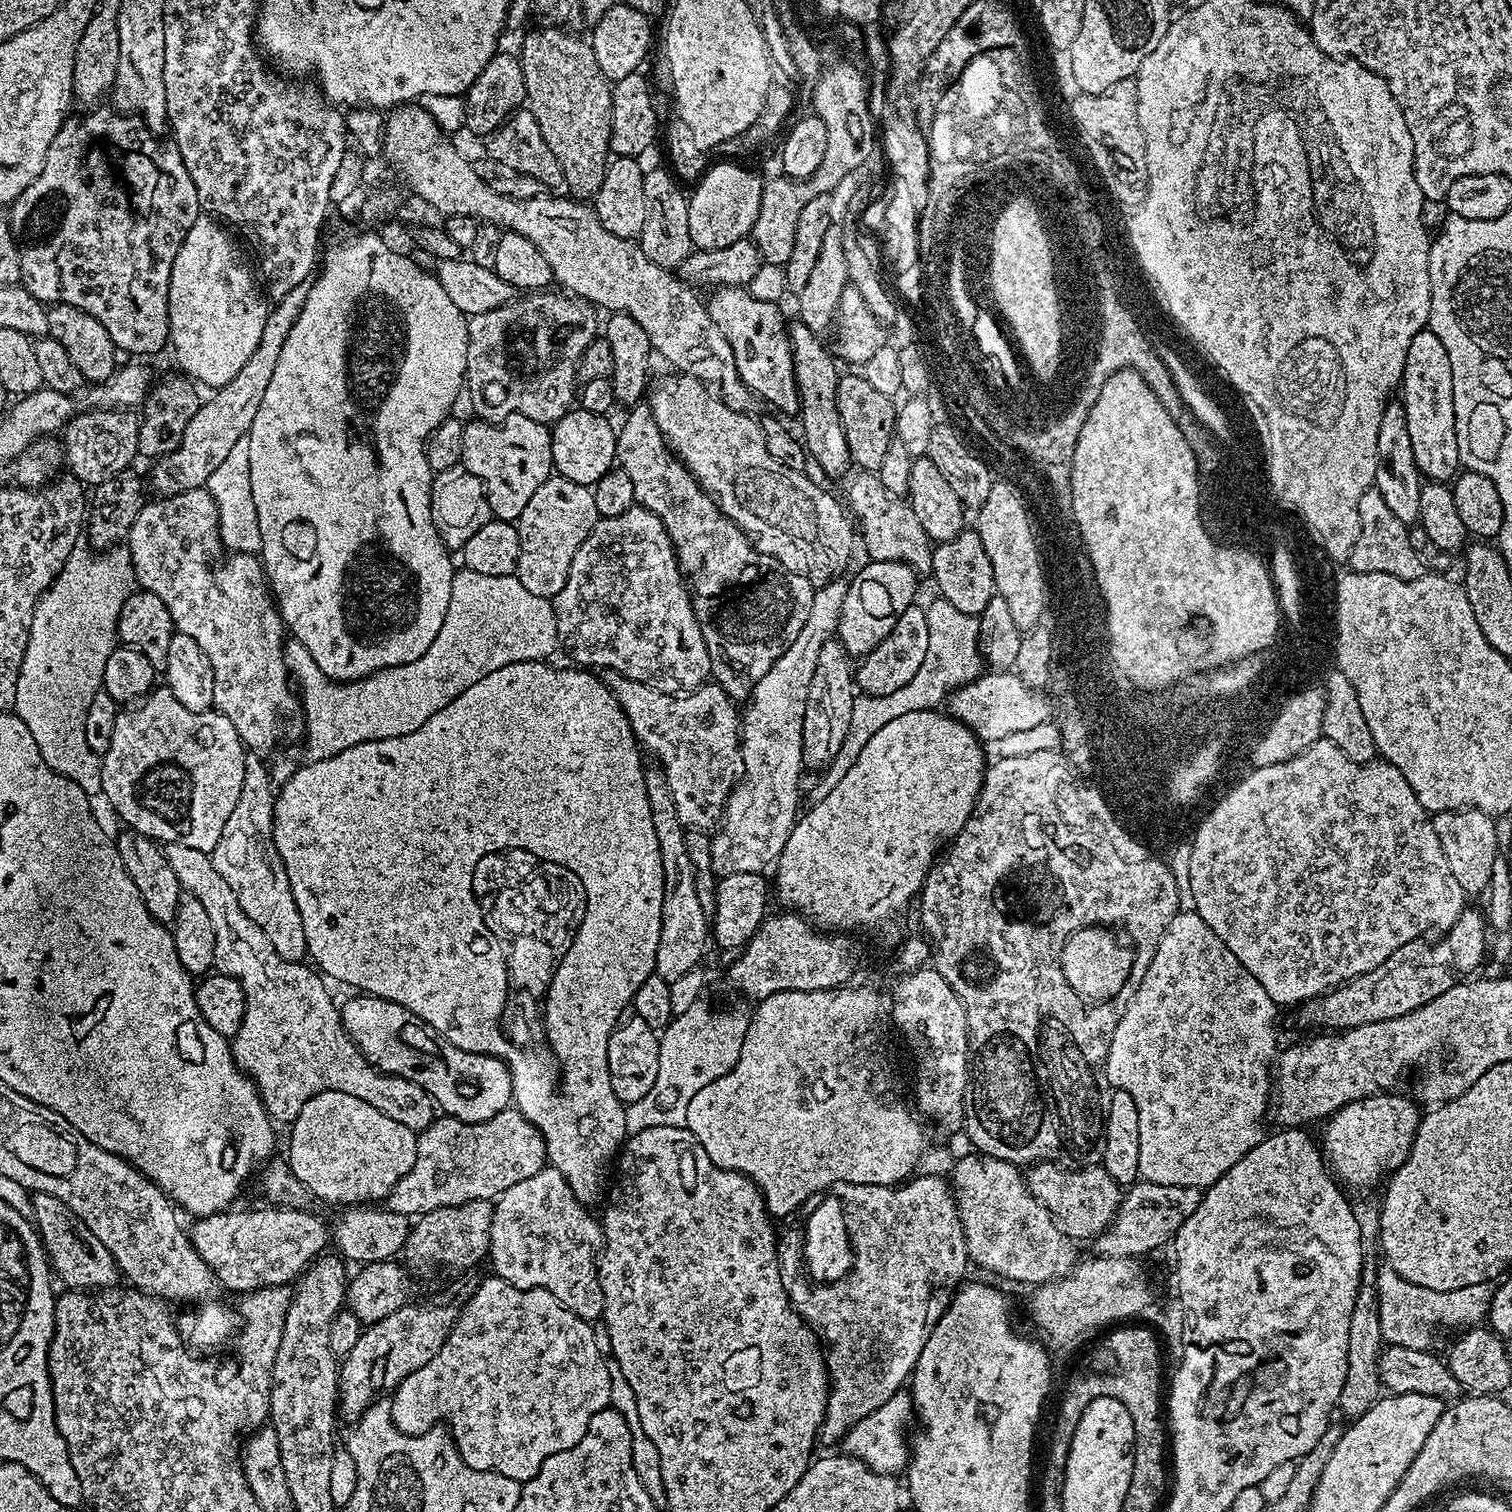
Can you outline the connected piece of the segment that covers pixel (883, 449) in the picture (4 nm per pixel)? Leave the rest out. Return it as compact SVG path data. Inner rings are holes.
M844 374L840 377L838 408L842 418L842 430L846 430L846 446L855 467L873 474L879 473L896 434L898 408L893 397L878 394L878 390L874 390L874 386L866 382L863 374Z

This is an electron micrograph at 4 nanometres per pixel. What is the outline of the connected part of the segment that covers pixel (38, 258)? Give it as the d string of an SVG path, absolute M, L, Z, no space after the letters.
M97 107L89 116L84 116L81 120L69 118L64 121L64 125L58 130L54 142L50 142L50 150L46 154L46 162L26 190L18 199L12 201L10 205L10 223L12 234L16 237L20 245L20 275L22 286L34 298L38 298L45 306L53 304L65 304L74 306L90 318L98 318L102 326L110 334L110 338L116 343L117 349L121 353L133 352L133 357L148 358L151 352L160 352L167 349L170 344L168 335L168 295L170 294L170 276L174 270L174 260L178 258L178 252L187 236L187 231L193 226L195 220L201 216L202 209L198 202L198 190L194 190L194 178L186 170L186 162L182 162L182 154L174 142L163 144L157 138L152 129L142 126L141 121L132 114L121 114L111 107Z

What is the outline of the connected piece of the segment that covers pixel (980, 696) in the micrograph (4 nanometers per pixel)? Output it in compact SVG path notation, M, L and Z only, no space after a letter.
M992 670L971 680L966 686L955 688L948 695L946 711L958 722L965 724L976 735L977 740L997 742L1016 731L1029 730L1030 727L1053 719L1054 708L1049 697L1040 695L1044 694L1023 684L1015 671Z

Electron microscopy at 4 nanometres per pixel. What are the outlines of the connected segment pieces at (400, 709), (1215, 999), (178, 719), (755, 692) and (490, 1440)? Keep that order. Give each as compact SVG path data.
M465 567L452 577L450 606L442 618L438 638L414 662L383 668L362 680L337 682L318 670L302 642L289 639L284 654L298 685L302 716L304 712L307 759L325 760L362 742L410 734L430 714L438 714L442 706L454 702L462 690L474 682L482 682L486 674L523 660L547 661L558 652L559 642L556 615L549 597L530 594L514 574L491 576Z
M1195 910L1177 912L1170 926L1164 928L1162 938L1158 942L1158 950L1154 950L1154 958L1150 958L1146 978L1142 978L1142 986L1138 986L1134 998L1126 1006L1114 1030L1108 1058L1104 1061L1104 1072L1108 1076L1109 1085L1113 1089L1126 1090L1126 1094L1134 1098L1134 1106L1138 1106L1138 1146L1140 1147L1138 1170L1141 1181L1158 1186L1190 1186L1206 1190L1211 1184L1218 1182L1218 1178L1222 1178L1222 1174L1226 1174L1226 1170L1230 1170L1230 1166L1234 1166L1234 1162L1238 1162L1242 1154L1254 1150L1254 1146L1258 1146L1258 1142L1264 1139L1266 1135L1264 1115L1267 1112L1269 1115L1270 1093L1274 1088L1274 1076L1270 1069L1278 1055L1276 1012L1278 1012L1278 1005L1272 1001L1270 994L1266 994L1262 982L1258 982L1258 978L1254 978L1254 974L1250 974L1250 970L1246 970L1246 966L1242 966L1242 962L1238 962L1234 954L1230 954L1222 938L1218 938L1218 934L1214 934L1214 930L1206 926L1203 918Z
M167 686L157 687L148 693L143 700L135 706L128 706L125 710L117 711L114 722L114 738L110 738L110 750L102 754L100 769L102 770L102 786L100 792L108 799L108 804L125 820L127 827L134 832L141 832L143 836L148 836L151 840L159 842L161 845L177 844L178 846L191 846L193 850L202 850L211 854L214 846L218 846L218 838L222 838L222 830L226 826L226 821L234 811L234 805L238 802L238 794L242 794L242 778L244 777L244 757L246 749L240 741L238 730L230 723L230 718L226 718L221 712L209 710L207 712L195 712L186 710L178 698Z
M837 578L821 583L819 587L812 593L812 601L810 602L810 614L806 618L806 626L802 626L802 630L798 633L798 638L794 638L794 642L790 642L790 650L786 650L786 654L782 654L782 658L778 658L770 666L770 670L766 670L766 674L762 674L762 678L754 685L751 693L746 701L746 707L742 712L742 723L740 725L740 759L742 761L743 775L748 777L741 779L736 787L728 796L728 801L724 807L724 815L718 825L718 831L712 836L712 868L715 870L717 877L729 876L730 874L750 874L751 872L764 872L771 869L776 861L780 859L782 850L786 846L786 838L790 838L792 828L798 819L800 808L800 771L805 771L804 763L804 715L806 714L806 698L810 690L810 681L814 678L814 666L818 666L818 654L822 650L822 646L826 646L826 642L836 636L836 627L840 621L842 614L842 602L846 598L846 590L849 581L844 578Z
M495 1274L489 1275L489 1277L489 1280L484 1280L477 1286L476 1293L469 1300L463 1301L460 1316L454 1322L452 1332L446 1338L442 1350L438 1350L438 1354L434 1354L434 1358L430 1358L430 1362L426 1362L426 1366L414 1370L414 1374L401 1380L400 1385L391 1393L392 1425L402 1434L417 1436L426 1430L445 1424L458 1454L462 1458L462 1462L466 1462L466 1466L483 1472L497 1472L511 1480L523 1482L534 1478L534 1474L538 1474L538 1470L542 1466L542 1462L546 1462L546 1458L550 1458L562 1450L570 1450L570 1446L574 1446L586 1434L586 1430L590 1426L590 1418L594 1418L594 1414L598 1414L603 1408L609 1407L611 1402L609 1361L606 1356L604 1360L599 1346L596 1345L596 1336L592 1333L593 1325L589 1321L578 1318L578 1314L574 1314L563 1302L554 1298L554 1294L541 1288L516 1288Z

